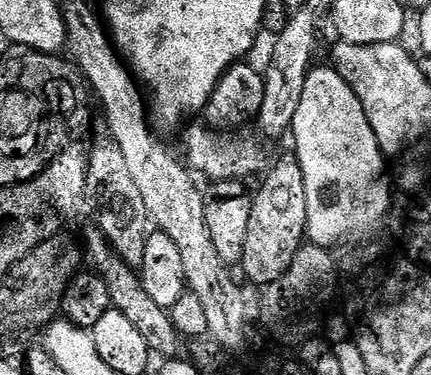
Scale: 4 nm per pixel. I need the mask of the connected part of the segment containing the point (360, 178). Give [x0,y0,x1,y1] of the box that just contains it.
[293,68,392,251]

